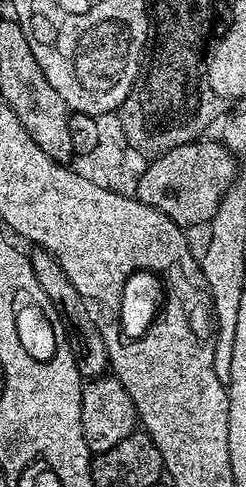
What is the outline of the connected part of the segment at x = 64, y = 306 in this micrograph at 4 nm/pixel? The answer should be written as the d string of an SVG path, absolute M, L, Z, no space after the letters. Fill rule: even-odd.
M34 249L29 254L29 263L35 272L35 280L39 280L39 288L43 288L47 300L51 300L55 312L65 323L65 334L69 338L69 347L73 349L75 356L75 368L79 368L82 379L92 380L102 377L110 369L109 353L103 344L103 336L99 332L95 320L87 312L83 296L79 296L79 292L75 292L75 284L71 284L71 280L67 280L67 272L63 272L63 268L59 268L59 264L46 250Z

